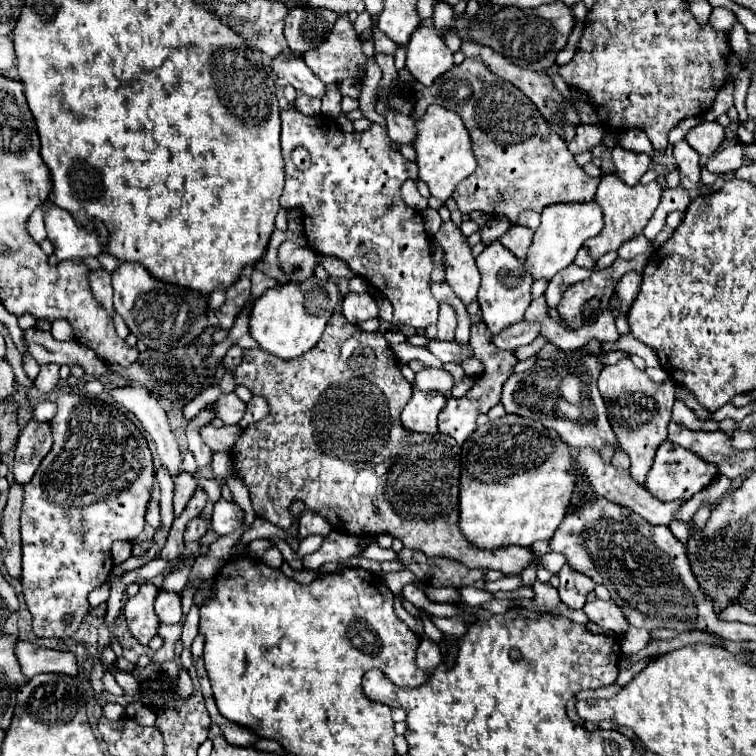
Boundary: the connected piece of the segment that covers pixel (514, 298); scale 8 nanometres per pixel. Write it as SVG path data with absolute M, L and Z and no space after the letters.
M495 240L489 244L479 256L477 256L477 268L481 272L481 288L477 294L477 300L481 304L481 316L491 334L501 332L509 324L521 322L525 316L525 310L531 304L531 286L533 286L533 276L525 272L525 264L513 256L505 246Z

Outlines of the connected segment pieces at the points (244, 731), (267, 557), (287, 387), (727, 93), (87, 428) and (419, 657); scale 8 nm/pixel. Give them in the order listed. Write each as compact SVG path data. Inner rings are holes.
M199 660L199 662L195 664L195 668L197 668L199 682L201 682L201 692L203 692L203 698L205 698L205 708L207 708L207 712L209 712L211 720L221 728L223 736L227 738L227 742L233 744L233 746L253 746L253 744L259 740L259 736L253 734L249 728L227 720L227 718L221 716L221 712L217 710L215 698L213 698L213 692L211 692L211 682L209 682L209 678L207 678L203 660Z
M269 548L265 554L263 554L263 558L261 558L265 564L269 564L269 566L275 566L275 568L279 568L281 564L283 564L283 556L281 556L281 552L277 550L277 548Z
M341 312L333 314L333 318L329 320L321 340L309 350L305 352L305 356L299 356L297 360L277 360L277 356L269 356L269 352L265 350L245 350L243 354L243 362L235 368L235 384L243 384L247 386L253 394L261 394L267 398L271 412L267 418L263 418L261 422L255 422L251 426L247 426L237 442L237 446L233 448L233 466L237 470L237 476L245 482L245 486L251 492L251 502L257 514L261 514L265 520L269 520L271 524L287 530L289 528L289 504L293 500L303 500L307 510L321 514L331 526L333 530L339 532L347 532L353 536L377 536L377 534L391 534L393 538L399 538L405 548L413 548L413 550L421 550L427 556L447 556L453 560L459 560L461 564L469 566L469 568L485 568L485 570L501 570L505 574L521 574L521 570L529 564L535 562L533 554L529 548L497 548L493 552L481 552L481 548L473 548L463 536L461 536L461 528L457 526L459 520L459 478L461 478L461 446L457 442L453 442L451 436L445 434L437 434L437 436L429 436L429 434L419 434L419 432L405 432L405 428L401 428L401 410L405 408L405 404L411 398L411 384L401 376L399 370L399 362L393 354L393 350L389 348L385 336L375 330L375 332L359 332L357 326L349 324L345 320L345 316Z
M725 84L717 98L715 98L715 104L705 112L705 120L717 120L721 114L725 114L729 108L733 106L733 86L731 84Z
M59 394L57 414L49 422L53 432L53 448L43 458L33 480L25 484L21 510L23 540L23 574L21 586L27 608L33 614L35 636L73 636L85 614L89 612L87 596L93 588L107 582L113 570L111 544L115 540L133 542L145 526L145 512L155 484L151 450L139 428L115 406L79 394ZM71 618L71 624L65 622Z
M425 636L421 640L421 644L419 644L419 648L417 648L417 654L415 654L417 668L423 668L425 672L429 672L429 670L433 670L439 664L439 660L441 660L439 646Z

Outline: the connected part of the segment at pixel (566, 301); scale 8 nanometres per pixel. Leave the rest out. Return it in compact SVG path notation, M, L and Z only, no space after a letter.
M639 256L635 260L623 260L623 258L617 258L609 268L603 268L603 270L593 270L589 280L583 280L583 282L577 282L573 286L569 286L561 298L561 304L557 306L557 312L561 314L561 318L565 318L565 322L569 324L569 328L579 328L583 324L593 324L601 312L609 306L609 300L615 292L615 284L623 278L623 274L631 272L631 270L641 270L645 266L645 258Z

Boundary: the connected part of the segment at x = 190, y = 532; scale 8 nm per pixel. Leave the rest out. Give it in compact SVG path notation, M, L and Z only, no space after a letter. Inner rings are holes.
M199 514L199 516L195 516L193 520L187 522L185 542L195 542L195 540L199 540L205 532L207 532L207 520L203 518L203 514Z

